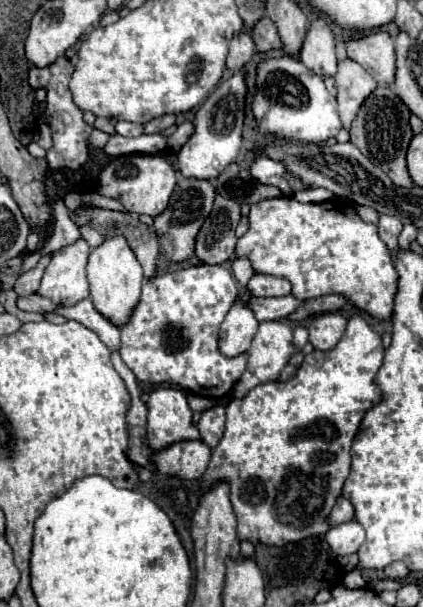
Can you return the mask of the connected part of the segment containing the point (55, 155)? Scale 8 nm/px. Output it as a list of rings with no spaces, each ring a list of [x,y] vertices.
[[[58,57],[52,65],[40,69],[40,67],[30,67],[30,75],[28,81],[30,85],[46,85],[48,89],[48,107],[46,107],[46,121],[52,129],[52,141],[54,145],[46,151],[46,161],[52,169],[80,169],[86,159],[88,159],[88,135],[92,131],[92,127],[82,119],[82,111],[74,105],[68,83],[70,77],[74,73],[72,63],[66,57]]]

